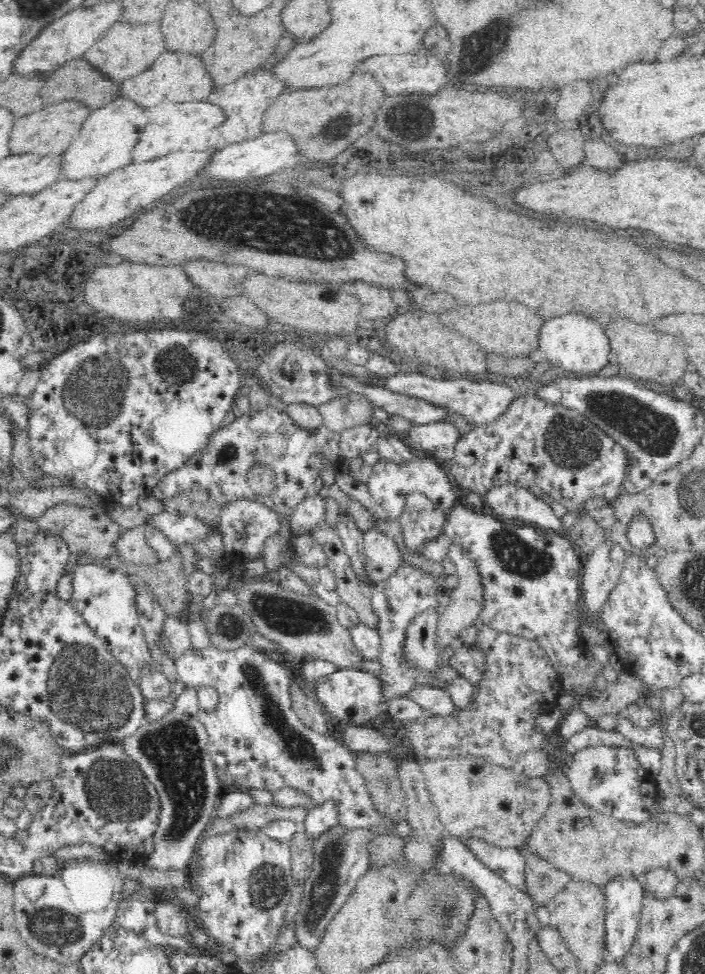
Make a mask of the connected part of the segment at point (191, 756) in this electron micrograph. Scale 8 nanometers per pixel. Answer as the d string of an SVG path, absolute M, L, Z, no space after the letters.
M196 684L185 686L176 707L164 718L150 721L128 738L119 740L124 749L140 770L158 789L162 801L162 814L155 834L157 845L154 858L150 860L154 866L188 866L200 836L208 820L215 816L215 808L224 793L215 775L215 764L207 749L207 732L199 721L202 709L199 700L199 687Z

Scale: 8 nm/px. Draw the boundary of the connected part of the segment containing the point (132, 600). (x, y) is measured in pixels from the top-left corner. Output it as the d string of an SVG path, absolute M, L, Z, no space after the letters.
M80 564L73 568L74 593L69 605L83 617L89 628L104 642L122 665L150 664L149 650L140 623L140 580L104 564Z

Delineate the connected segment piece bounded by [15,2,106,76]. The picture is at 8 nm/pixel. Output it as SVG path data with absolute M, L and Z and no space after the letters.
M104 2L96 4L96 6L88 6L88 8L78 8L72 10L68 16L60 18L60 38L48 38L48 30L44 30L44 34L40 34L40 38L36 38L28 50L24 50L22 58L16 60L18 64L18 72L24 72L23 76L33 76L34 74L51 74L54 70L63 65L70 58L78 58L84 52L88 52L90 48L90 30L92 30L92 40L100 38L106 30L104 30Z

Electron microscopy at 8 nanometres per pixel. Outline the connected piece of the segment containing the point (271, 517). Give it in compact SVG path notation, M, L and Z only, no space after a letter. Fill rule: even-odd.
M236 500L224 508L218 508L217 512L221 515L218 532L223 537L226 553L238 553L254 558L263 550L266 538L273 537L280 532L281 523L277 514L257 501Z

